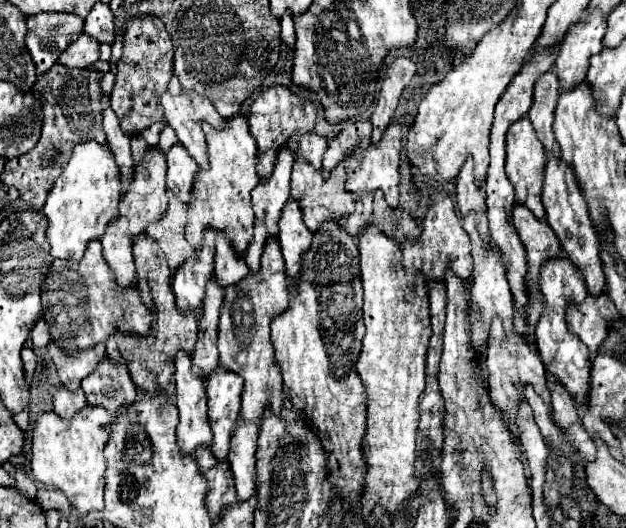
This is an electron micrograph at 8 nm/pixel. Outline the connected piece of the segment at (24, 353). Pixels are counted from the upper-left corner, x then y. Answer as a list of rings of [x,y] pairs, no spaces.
[[[23,348],[21,350],[21,360],[23,360],[23,368],[25,368],[25,382],[27,382],[27,388],[31,388],[31,376],[35,372],[35,354],[31,348]]]

